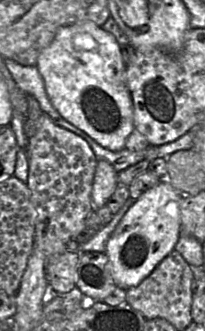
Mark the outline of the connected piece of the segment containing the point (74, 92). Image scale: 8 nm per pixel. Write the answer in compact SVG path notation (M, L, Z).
M91 21L64 26L40 53L35 66L43 78L52 105L68 122L109 150L126 148L125 142L135 129L133 102L126 84L126 63L121 46L111 33Z

